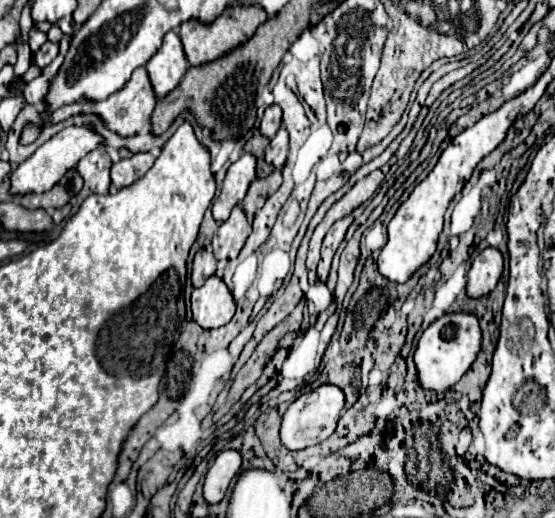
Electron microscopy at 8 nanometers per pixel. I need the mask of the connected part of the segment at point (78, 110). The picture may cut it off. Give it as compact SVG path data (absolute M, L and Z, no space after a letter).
M137 68L131 76L131 80L115 94L111 94L107 100L101 100L101 102L91 102L91 100L77 100L75 104L65 104L57 110L51 110L51 112L41 112L41 120L43 124L35 124L35 122L29 122L23 126L21 130L21 136L19 136L19 144L33 144L37 140L37 136L41 134L41 130L49 124L57 124L57 122L63 122L71 116L77 116L77 114L97 114L101 118L101 122L117 132L119 136L123 138L129 138L129 136L135 136L135 134L147 134L151 130L151 122L149 122L149 116L155 108L155 92L151 88L151 82L149 82L149 76L147 76L147 70L145 68Z

